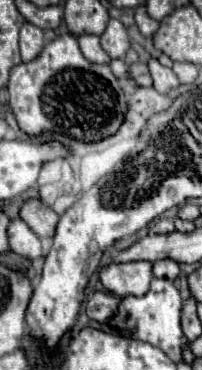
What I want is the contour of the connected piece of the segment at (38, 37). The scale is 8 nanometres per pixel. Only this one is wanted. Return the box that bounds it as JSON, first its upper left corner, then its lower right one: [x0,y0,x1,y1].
[20,23,44,63]

